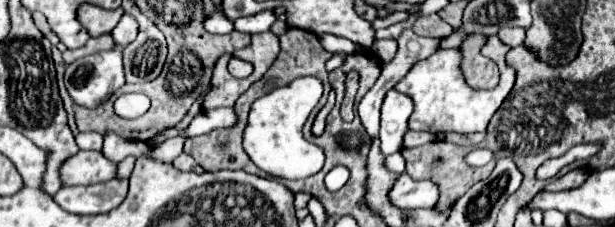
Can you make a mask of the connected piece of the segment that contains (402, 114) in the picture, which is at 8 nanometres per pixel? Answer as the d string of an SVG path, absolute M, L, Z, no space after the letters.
M391 89L387 92L380 114L380 152L390 156L402 148L402 136L408 130L406 122L413 112L413 102L408 96Z

